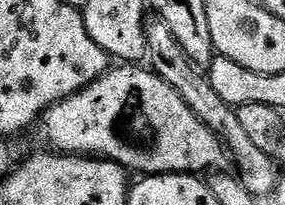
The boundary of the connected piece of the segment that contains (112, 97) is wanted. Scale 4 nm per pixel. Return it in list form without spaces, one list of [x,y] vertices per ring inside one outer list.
[[[136,63],[109,68],[82,91],[50,106],[38,122],[39,129],[49,150],[113,161],[136,175],[204,175],[207,169],[223,170],[230,161],[218,135],[190,111],[186,99],[151,68]]]

